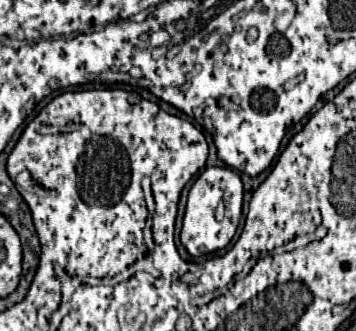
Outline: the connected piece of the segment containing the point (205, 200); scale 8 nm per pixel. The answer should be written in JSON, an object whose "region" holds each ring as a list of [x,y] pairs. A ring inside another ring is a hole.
{"region":[[[207,167],[191,187],[181,229],[181,245],[195,257],[223,249],[235,235],[243,208],[243,183],[229,167]],[[219,205],[219,213],[215,209]],[[219,217],[219,219],[216,219]]]}

